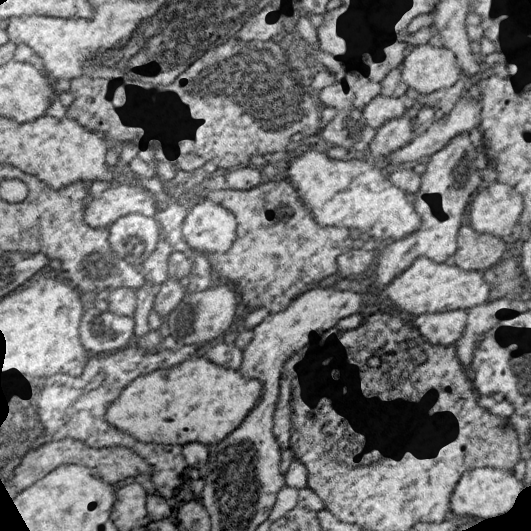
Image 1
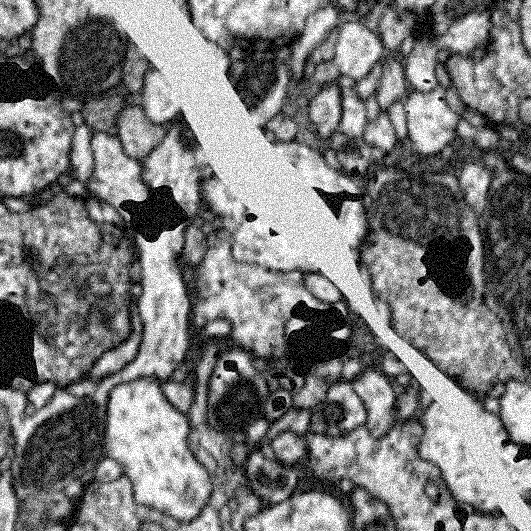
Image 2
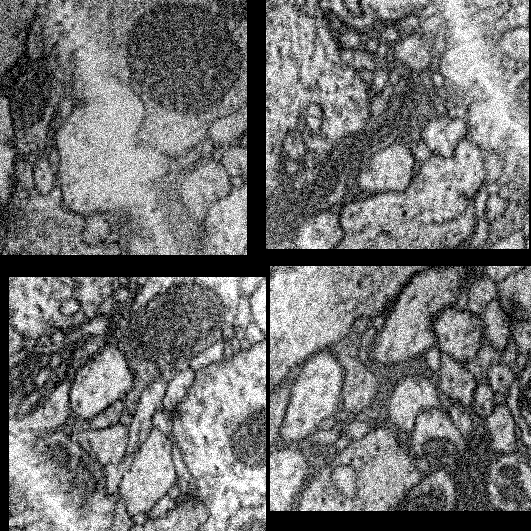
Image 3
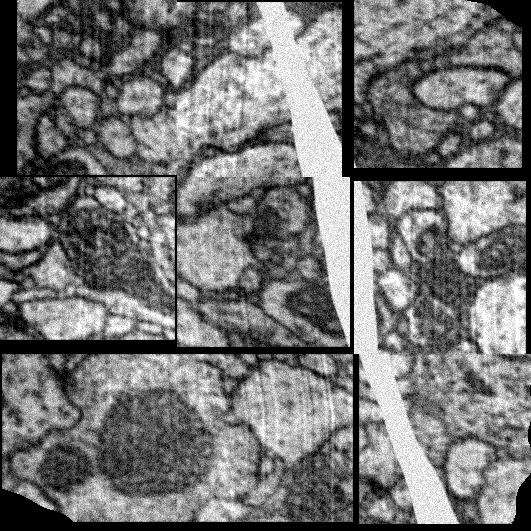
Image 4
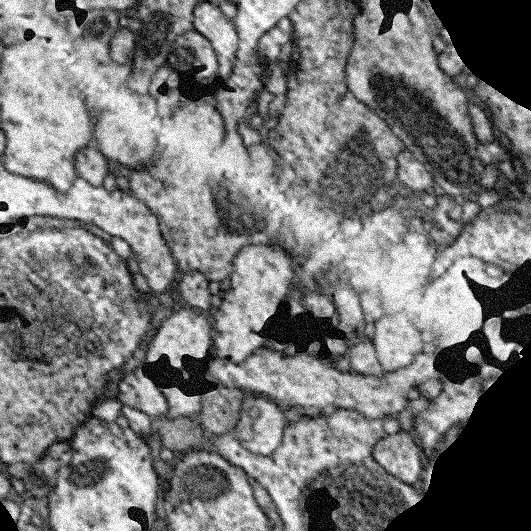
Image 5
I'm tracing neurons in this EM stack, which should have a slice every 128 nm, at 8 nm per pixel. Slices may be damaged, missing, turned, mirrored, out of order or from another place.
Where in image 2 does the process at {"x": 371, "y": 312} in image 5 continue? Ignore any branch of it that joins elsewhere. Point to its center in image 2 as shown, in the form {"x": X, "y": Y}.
{"x": 364, "y": 89}

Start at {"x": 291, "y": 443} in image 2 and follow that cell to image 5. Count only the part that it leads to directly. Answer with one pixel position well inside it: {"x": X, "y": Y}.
{"x": 121, "y": 45}

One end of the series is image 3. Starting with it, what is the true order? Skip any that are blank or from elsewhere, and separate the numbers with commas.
3, 4, 2, 1, 5

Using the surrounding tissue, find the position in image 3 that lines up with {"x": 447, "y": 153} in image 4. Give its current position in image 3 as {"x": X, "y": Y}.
{"x": 368, "y": 429}

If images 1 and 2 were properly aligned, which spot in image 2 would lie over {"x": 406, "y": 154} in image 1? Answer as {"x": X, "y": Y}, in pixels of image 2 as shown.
{"x": 302, "y": 114}

